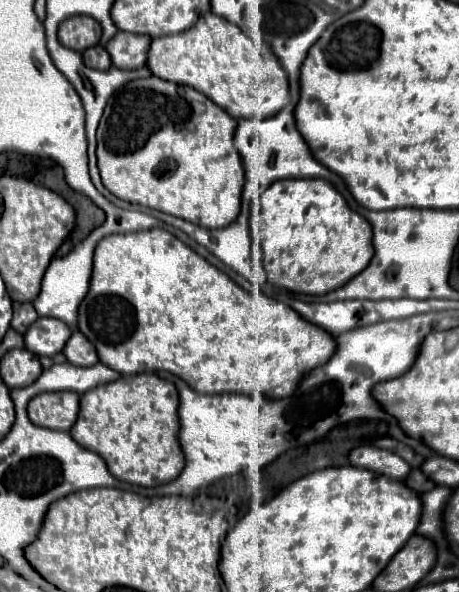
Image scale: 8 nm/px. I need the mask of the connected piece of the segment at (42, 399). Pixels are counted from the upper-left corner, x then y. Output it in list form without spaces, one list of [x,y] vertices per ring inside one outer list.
[[[46,392],[38,394],[28,404],[28,418],[44,428],[70,430],[78,420],[80,394],[76,392]]]

